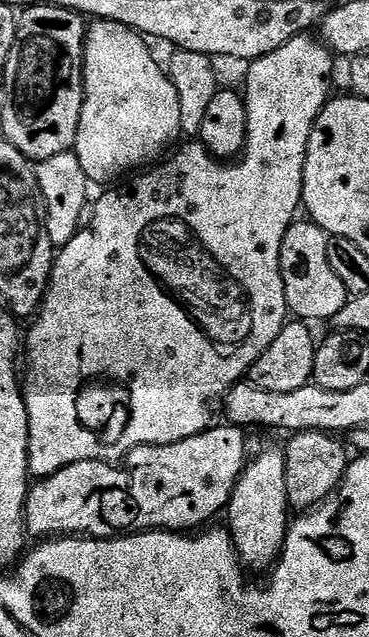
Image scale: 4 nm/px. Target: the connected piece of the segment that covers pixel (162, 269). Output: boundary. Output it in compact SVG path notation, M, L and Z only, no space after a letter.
M302 35L291 39L283 43L279 51L271 51L271 55L263 55L248 66L249 74L245 77L245 89L243 88L247 135L245 148L239 159L226 163L214 157L200 140L190 140L185 143L189 145L183 146L166 165L161 165L158 169L146 168L133 177L138 176L134 181L106 188L106 193L98 201L96 198L92 202L91 216L87 224L77 232L75 239L71 239L71 243L60 246L53 263L53 273L49 276L49 288L45 290L45 299L29 333L27 329L29 374L24 374L23 392L29 420L29 471L34 478L55 475L55 471L71 463L121 463L131 450L140 445L179 443L179 439L202 433L214 424L213 401L220 402L229 388L248 374L249 368L256 363L259 355L263 355L263 351L267 351L267 347L275 343L279 331L287 324L287 318L290 316L289 308L285 305L281 274L283 239L303 205L303 171L313 121L319 119L323 107L331 99L329 80L333 77L335 57L316 36L314 37Z

